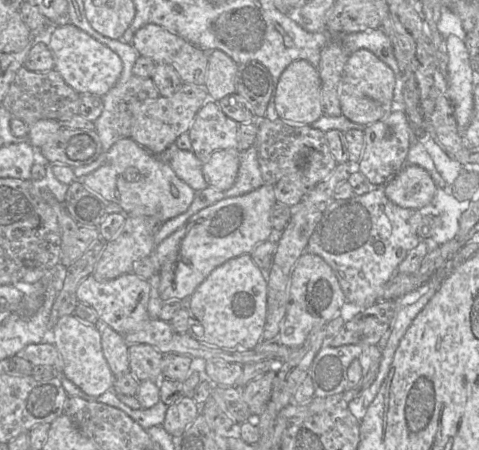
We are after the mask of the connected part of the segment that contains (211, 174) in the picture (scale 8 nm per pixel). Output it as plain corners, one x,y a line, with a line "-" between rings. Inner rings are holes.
233,148
218,150
203,163
203,175
209,187
225,191
234,185
240,166
240,152

